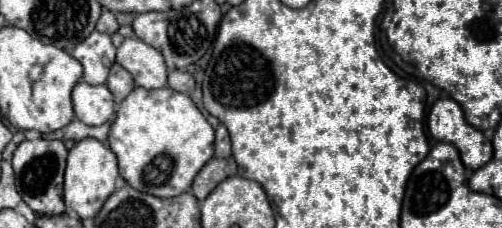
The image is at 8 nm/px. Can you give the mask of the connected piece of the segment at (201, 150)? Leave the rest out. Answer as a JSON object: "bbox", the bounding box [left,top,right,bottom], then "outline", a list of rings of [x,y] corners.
{"bbox":[109,87,215,197],"outline":[[[135,87],[127,99],[119,105],[117,119],[111,123],[109,145],[119,161],[119,175],[137,191],[155,195],[155,197],[175,197],[191,189],[191,183],[199,169],[213,157],[215,129],[197,109],[197,105],[179,91],[171,91],[171,87],[161,87],[147,91],[143,87]]]}

